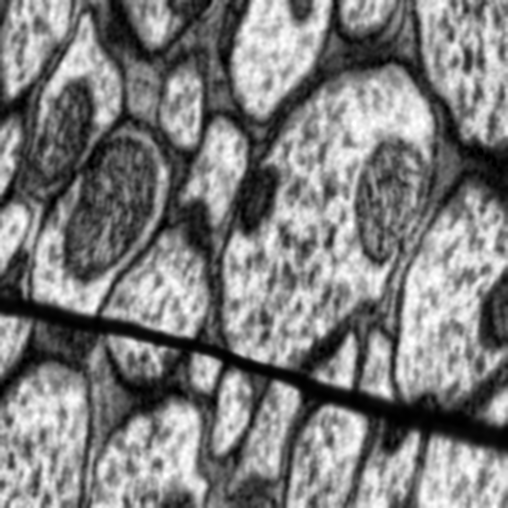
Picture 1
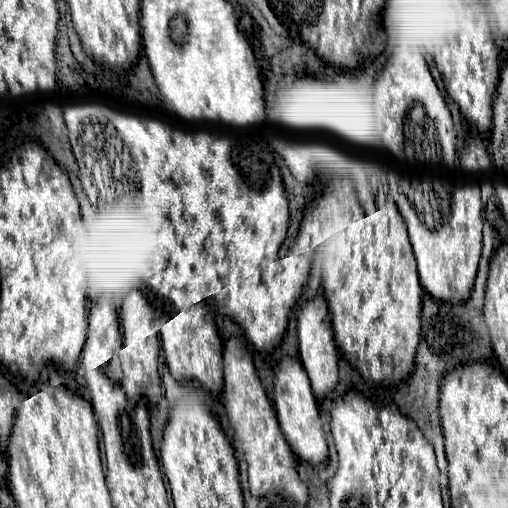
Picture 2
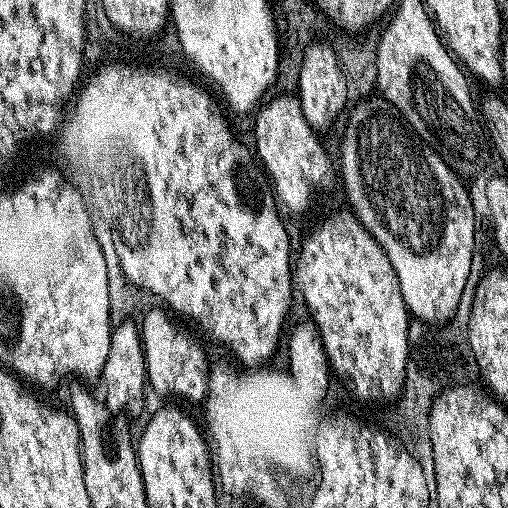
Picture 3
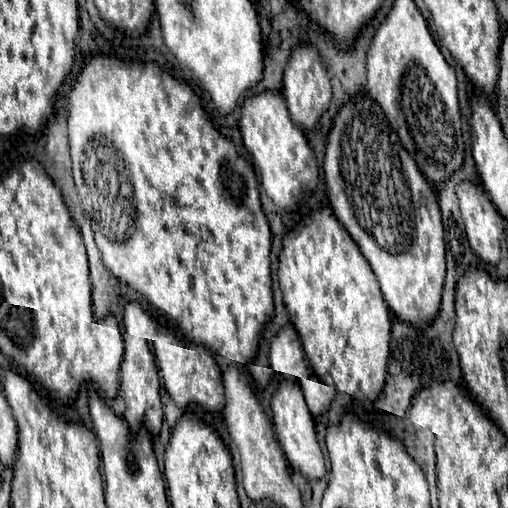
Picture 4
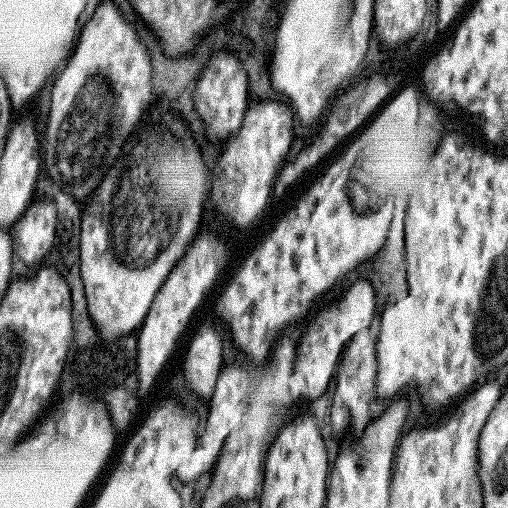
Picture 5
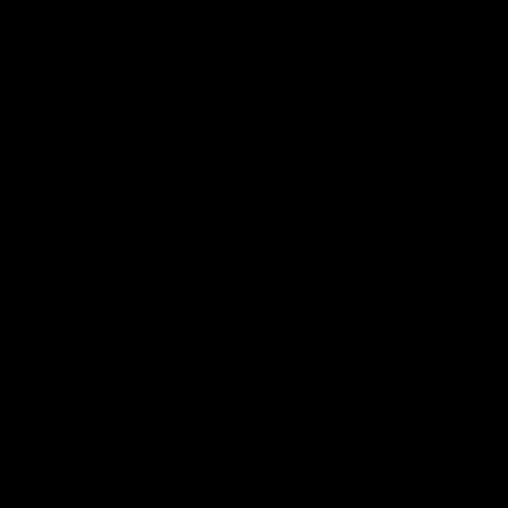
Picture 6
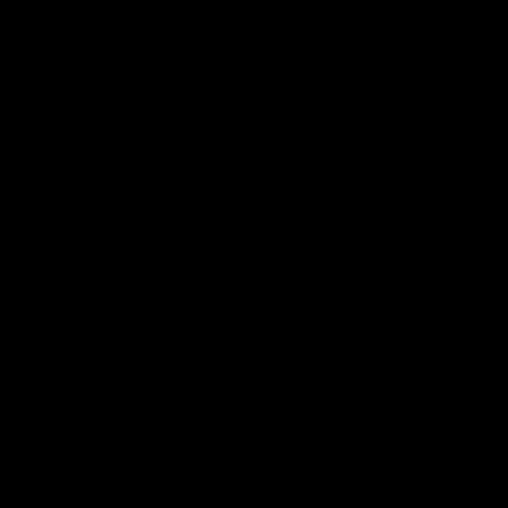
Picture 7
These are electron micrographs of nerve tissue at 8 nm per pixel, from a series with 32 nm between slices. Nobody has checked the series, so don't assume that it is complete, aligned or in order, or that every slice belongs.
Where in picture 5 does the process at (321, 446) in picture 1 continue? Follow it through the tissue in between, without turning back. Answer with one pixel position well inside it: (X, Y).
(294, 470)

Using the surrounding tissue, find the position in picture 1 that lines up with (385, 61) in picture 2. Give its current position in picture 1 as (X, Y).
(108, 47)

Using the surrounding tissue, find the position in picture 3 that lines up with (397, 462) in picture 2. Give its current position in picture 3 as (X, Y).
(385, 481)

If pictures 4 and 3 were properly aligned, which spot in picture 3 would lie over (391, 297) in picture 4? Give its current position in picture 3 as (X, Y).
(410, 297)

